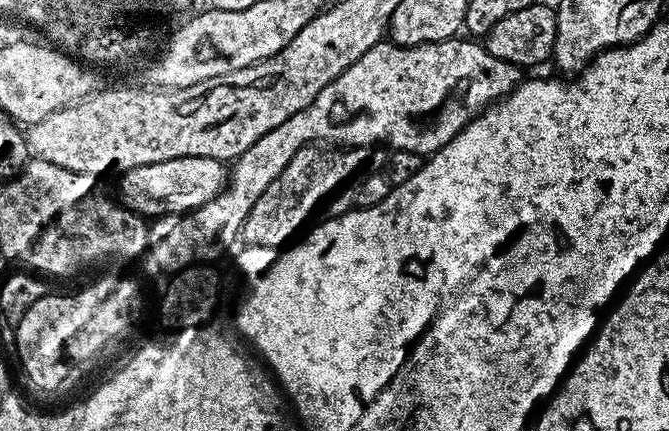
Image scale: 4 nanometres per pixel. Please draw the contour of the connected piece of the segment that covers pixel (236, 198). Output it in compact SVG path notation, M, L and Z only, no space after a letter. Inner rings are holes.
M453 38L451 40L443 40L437 44L419 44L418 46L410 46L403 48L400 44L391 42L381 42L374 45L370 50L366 50L366 54L362 54L362 58L358 58L358 62L354 62L342 74L338 74L338 78L334 78L334 82L330 82L330 86L326 86L322 90L322 94L318 94L318 98L314 98L314 102L310 102L310 106L306 106L302 110L298 110L298 114L294 114L290 118L286 118L286 122L282 122L282 126L274 126L274 130L270 130L270 134L262 134L262 138L258 138L258 142L254 142L254 146L250 146L250 150L246 150L231 165L230 179L227 188L223 188L214 199L206 202L206 206L195 208L193 212L181 212L179 214L169 214L167 216L157 216L151 221L148 230L148 250L147 255L152 256L152 260L160 268L165 268L168 274L175 274L189 266L195 265L197 262L212 262L215 256L220 256L235 240L241 235L246 218L250 214L252 204L258 202L258 198L262 194L262 190L266 190L266 186L270 186L270 182L274 182L274 178L278 178L278 174L282 174L282 170L286 170L286 162L290 162L290 158L294 158L294 154L298 154L298 150L302 150L308 144L317 142L327 142L332 146L349 146L351 148L362 148L365 146L376 146L388 136L388 140L392 143L393 149L401 148L402 150L410 150L414 154L425 158L433 156L438 150L442 150L442 146L446 146L446 142L450 142L460 131L464 129L475 117L479 116L489 104L499 102L504 99L508 93L513 92L516 85L522 79L522 72L519 67L510 62L502 62L502 58L494 58L494 54L488 52L487 47L483 43L477 42L472 38Z

